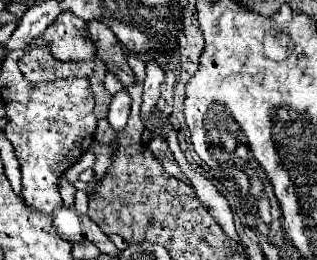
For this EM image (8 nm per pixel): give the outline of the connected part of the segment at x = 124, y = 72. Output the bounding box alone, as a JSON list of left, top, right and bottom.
[87,20,135,86]

